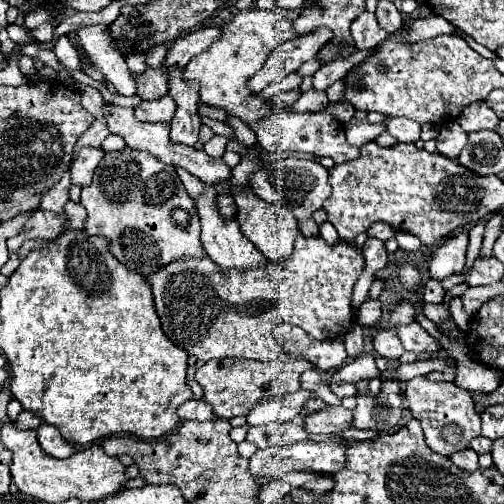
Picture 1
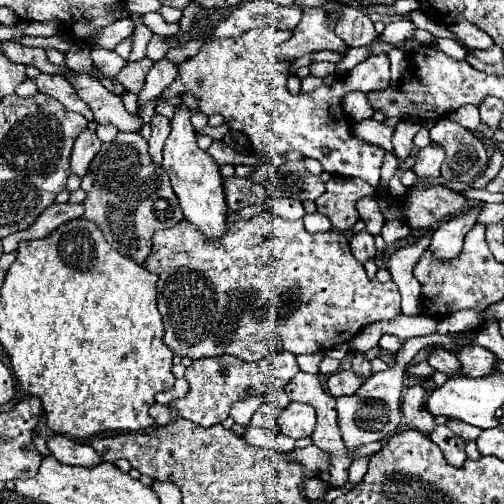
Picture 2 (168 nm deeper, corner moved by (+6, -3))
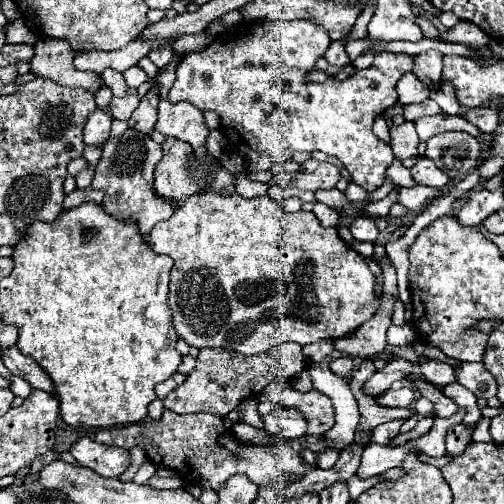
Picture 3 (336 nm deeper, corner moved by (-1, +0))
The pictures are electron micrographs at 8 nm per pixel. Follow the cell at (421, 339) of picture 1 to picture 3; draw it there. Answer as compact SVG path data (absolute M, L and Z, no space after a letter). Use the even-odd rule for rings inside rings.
M462 363L460 367L456 367L456 375L458 375L458 383L468 387L476 397L490 399L498 391L492 373L486 371L482 363Z

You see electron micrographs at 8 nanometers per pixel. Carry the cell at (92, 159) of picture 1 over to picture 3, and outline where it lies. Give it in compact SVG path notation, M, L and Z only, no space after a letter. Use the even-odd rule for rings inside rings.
M96 107L92 111L92 115L88 117L88 121L86 121L84 143L86 145L102 145L108 139L112 121L114 121L114 117L112 117L110 111L104 111L104 109Z

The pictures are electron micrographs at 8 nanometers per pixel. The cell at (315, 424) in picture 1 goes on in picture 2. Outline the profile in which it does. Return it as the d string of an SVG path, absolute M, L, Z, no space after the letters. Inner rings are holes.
M291 402L281 412L281 416L277 418L277 424L279 424L281 434L291 436L291 438L297 440L297 438L311 436L311 432L317 426L317 414L315 414L313 406L309 406L309 404Z

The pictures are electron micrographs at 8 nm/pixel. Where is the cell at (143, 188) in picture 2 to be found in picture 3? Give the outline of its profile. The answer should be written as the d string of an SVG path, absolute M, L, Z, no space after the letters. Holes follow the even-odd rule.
M128 129L122 137L110 139L104 143L102 159L96 167L96 175L92 181L94 189L102 189L106 193L102 205L106 213L120 221L138 223L144 237L152 231L152 227L160 221L166 221L174 213L174 205L156 197L154 193L154 167L162 159L162 147L154 143L148 135Z

